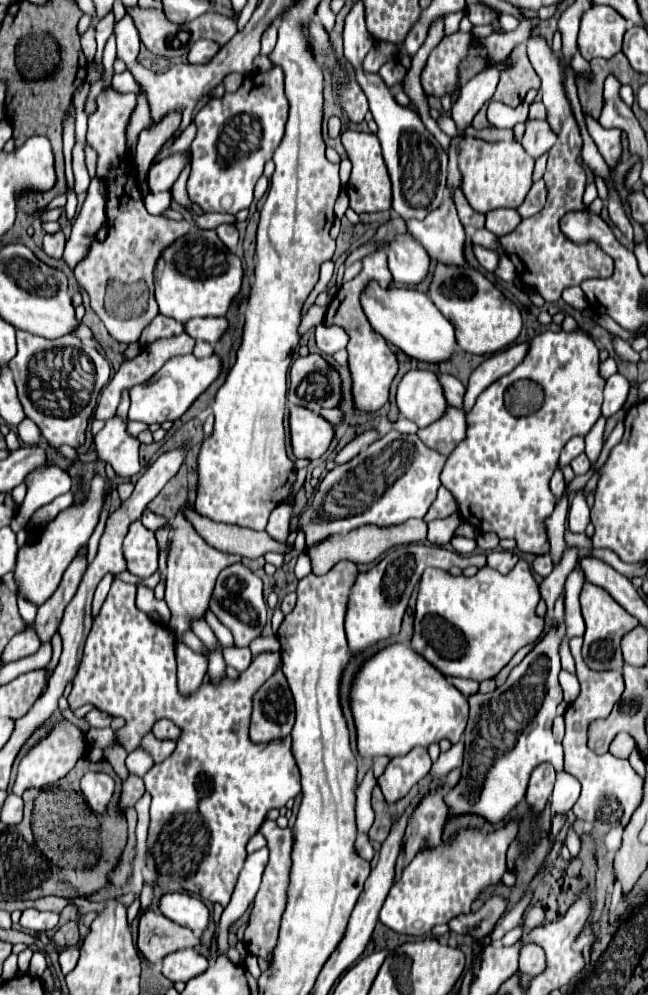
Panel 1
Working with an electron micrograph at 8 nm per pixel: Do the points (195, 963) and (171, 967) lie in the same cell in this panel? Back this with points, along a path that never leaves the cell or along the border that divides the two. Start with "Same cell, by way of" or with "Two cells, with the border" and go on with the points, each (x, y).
Same cell, by way of (184, 972)

